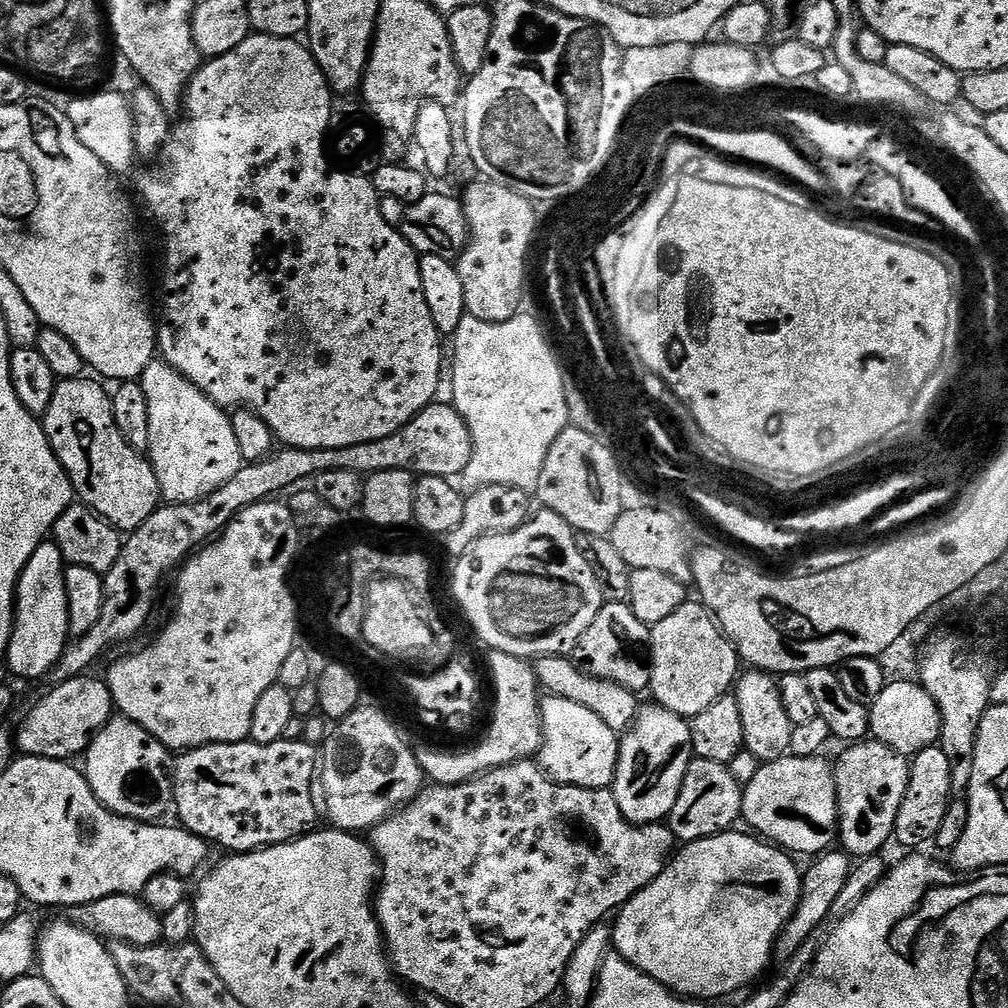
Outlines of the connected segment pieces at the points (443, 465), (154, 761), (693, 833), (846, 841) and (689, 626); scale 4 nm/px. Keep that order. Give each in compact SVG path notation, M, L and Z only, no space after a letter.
M433 402L426 405L414 419L406 422L406 426L402 426L398 430L394 430L394 434L390 434L386 438L378 438L374 442L358 442L358 446L338 446L318 450L281 447L275 454L265 456L263 460L245 463L244 467L238 470L238 474L234 474L234 478L230 478L230 482L218 486L218 490L214 490L214 494L206 494L206 498L185 504L164 504L157 508L154 514L150 514L150 518L146 518L146 522L142 522L142 526L134 529L121 543L118 562L114 562L114 566L110 566L110 570L103 573L102 612L98 614L98 620L94 622L94 626L90 630L86 630L86 634L75 637L65 648L59 664L54 669L55 675L58 674L57 677L60 680L68 680L71 676L83 676L91 669L88 667L107 650L108 644L116 644L119 640L134 639L147 626L148 619L152 616L152 607L156 604L156 587L159 586L160 579L172 567L175 569L181 561L219 536L224 531L224 527L242 510L260 504L264 500L279 497L281 495L279 492L283 488L292 488L299 480L309 479L308 481L311 481L330 470L350 470L360 473L364 478L386 470L406 470L417 478L421 476L463 477L472 453L470 430L467 422L462 418L462 414L458 414L458 410L451 403L440 403Z
M127 718L109 720L88 745L83 760L82 771L88 777L88 785L110 811L132 820L160 822L173 807L170 749L138 722Z
M693 759L692 765L686 770L678 802L674 802L674 810L666 821L677 841L691 842L716 836L719 832L729 831L735 825L732 823L741 819L744 793L741 781L732 777L732 770L727 764Z
M856 742L840 756L840 761L835 761L836 797L838 798L838 844L843 851L853 858L875 856L881 851L887 840L893 839L896 830L898 810L902 806L902 798L906 798L908 785L909 757L890 750L890 746L875 742Z
M692 603L678 606L670 618L651 625L650 693L659 707L685 718L702 714L710 702L729 695L738 676L738 657L732 641L720 631L720 625L703 603Z

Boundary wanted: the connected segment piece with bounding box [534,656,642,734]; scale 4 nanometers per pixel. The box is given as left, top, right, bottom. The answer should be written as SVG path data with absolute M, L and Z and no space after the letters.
M542 656L535 661L534 667L536 683L547 695L566 698L570 702L578 702L578 706L586 706L586 710L598 714L598 718L602 718L602 722L606 722L606 726L610 726L610 730L618 734L631 729L636 714L642 707L641 701L636 701L639 700L637 693L614 682L594 678L589 672L584 671L575 659L568 656Z

